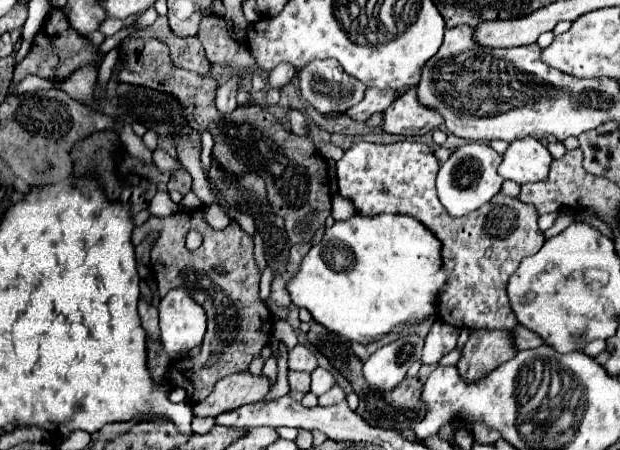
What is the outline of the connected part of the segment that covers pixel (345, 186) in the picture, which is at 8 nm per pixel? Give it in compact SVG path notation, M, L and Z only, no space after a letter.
M395 142L395 144L353 144L337 162L339 192L353 200L361 216L379 216L385 212L407 214L425 224L443 244L443 262L451 272L443 294L439 296L439 320L457 328L489 328L511 330L517 326L513 314L507 280L519 268L523 256L541 250L545 236L537 226L537 210L533 204L525 204L519 198L503 194L463 218L447 214L435 194L435 176L439 162L431 148L419 142Z

